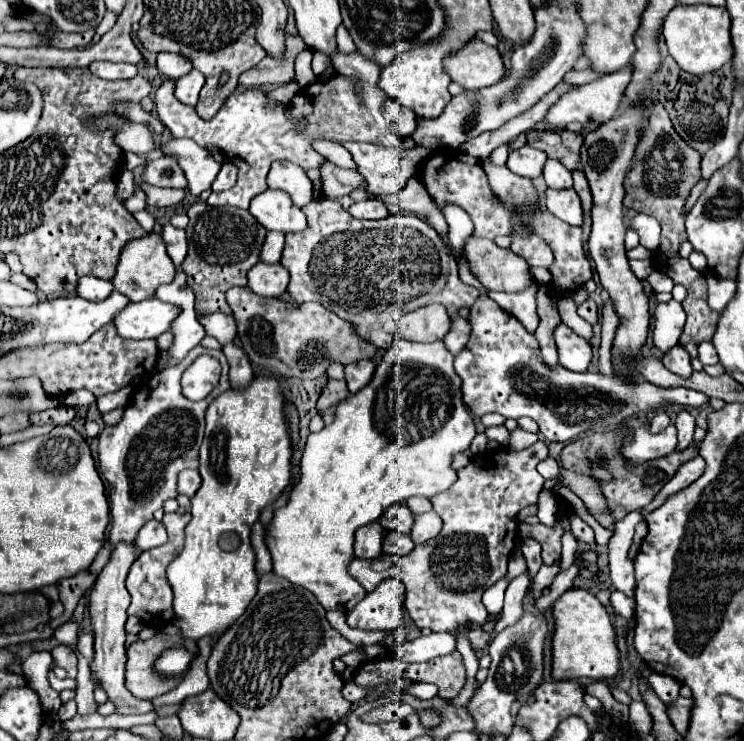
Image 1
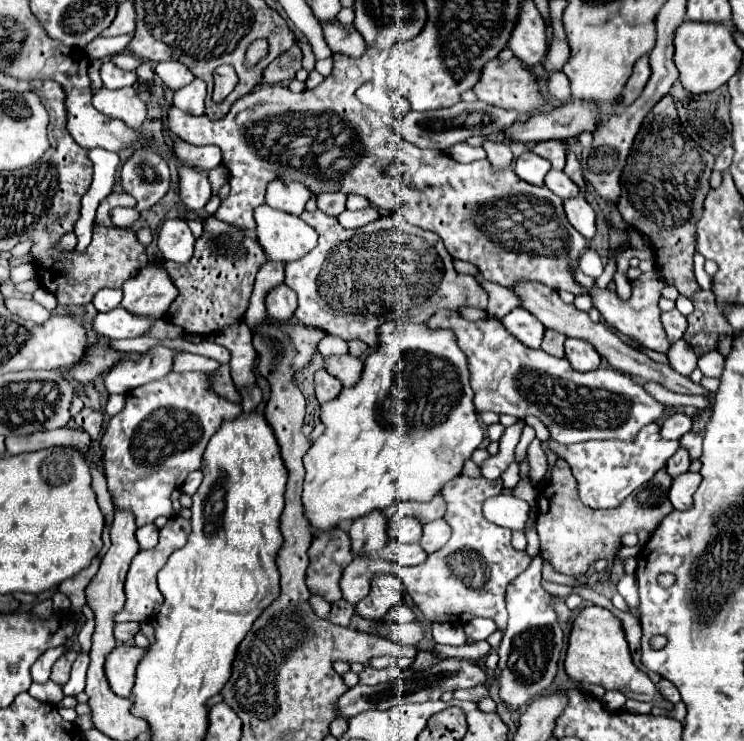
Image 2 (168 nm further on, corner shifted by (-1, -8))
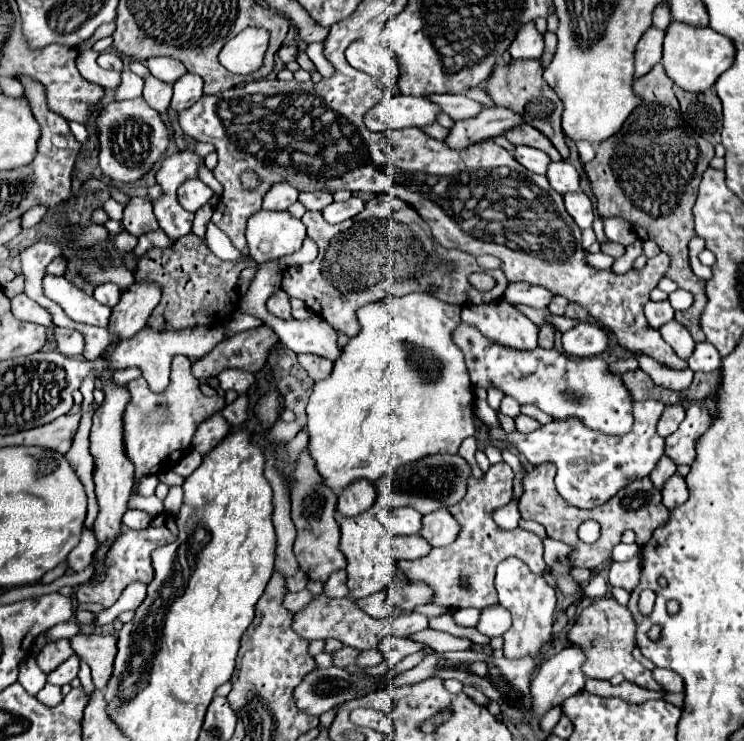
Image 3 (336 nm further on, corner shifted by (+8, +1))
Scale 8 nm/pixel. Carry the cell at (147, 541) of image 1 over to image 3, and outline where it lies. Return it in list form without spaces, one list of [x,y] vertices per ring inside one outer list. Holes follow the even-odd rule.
[[[127,510],[123,514],[123,524],[133,530],[141,530],[141,528],[149,526],[149,522],[151,522],[151,516],[143,510]]]

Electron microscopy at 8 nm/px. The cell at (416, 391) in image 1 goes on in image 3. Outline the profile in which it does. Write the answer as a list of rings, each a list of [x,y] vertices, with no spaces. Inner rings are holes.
[[[413,292],[401,298],[385,298],[373,304],[365,304],[357,310],[357,318],[361,324],[361,332],[353,338],[349,338],[349,342],[341,348],[341,358],[335,360],[333,372],[321,380],[315,382],[309,404],[307,404],[307,432],[309,432],[309,452],[317,464],[319,474],[325,478],[325,484],[339,494],[349,482],[357,480],[357,478],[365,478],[369,482],[375,482],[377,478],[385,476],[389,470],[397,468],[397,466],[405,466],[405,462],[415,462],[417,458],[423,458],[425,454],[455,454],[459,450],[459,444],[467,438],[473,436],[475,432],[475,408],[473,408],[473,386],[469,380],[469,372],[465,366],[465,358],[463,352],[459,350],[459,346],[453,342],[453,330],[461,324],[461,306],[453,306],[447,304],[427,292]]]

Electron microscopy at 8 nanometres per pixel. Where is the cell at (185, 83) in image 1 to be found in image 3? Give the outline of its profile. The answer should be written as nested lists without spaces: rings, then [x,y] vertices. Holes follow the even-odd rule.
[[[187,72],[185,76],[181,76],[175,82],[175,94],[171,100],[171,108],[175,112],[187,110],[189,106],[193,106],[199,98],[203,96],[203,78],[197,74]]]

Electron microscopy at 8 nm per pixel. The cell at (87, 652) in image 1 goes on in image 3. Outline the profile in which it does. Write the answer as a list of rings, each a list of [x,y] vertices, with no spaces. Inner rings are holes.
[[[71,656],[59,668],[55,668],[53,672],[47,674],[47,682],[55,684],[55,686],[63,686],[63,684],[69,684],[77,676],[77,672],[79,672],[79,658]]]

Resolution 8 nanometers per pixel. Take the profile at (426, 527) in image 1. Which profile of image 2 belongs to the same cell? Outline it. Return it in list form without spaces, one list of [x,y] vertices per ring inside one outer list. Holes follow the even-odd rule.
[[[436,519],[436,521],[424,525],[420,545],[426,553],[434,553],[440,547],[444,547],[448,539],[450,539],[450,525],[444,519]]]

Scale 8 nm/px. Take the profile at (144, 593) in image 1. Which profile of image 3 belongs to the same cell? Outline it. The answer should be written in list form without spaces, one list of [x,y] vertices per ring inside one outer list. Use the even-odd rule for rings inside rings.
[[[171,514],[155,516],[145,530],[125,530],[115,540],[111,550],[107,552],[105,578],[101,582],[87,580],[87,582],[79,584],[79,588],[75,590],[77,602],[99,602],[103,608],[111,608],[115,604],[115,600],[121,596],[121,590],[125,590],[125,586],[129,586],[129,582],[139,580],[139,582],[149,584],[153,580],[153,574],[155,574],[153,564],[151,564],[151,552],[159,546],[171,544],[175,538],[177,538],[177,524],[175,524],[175,518]]]

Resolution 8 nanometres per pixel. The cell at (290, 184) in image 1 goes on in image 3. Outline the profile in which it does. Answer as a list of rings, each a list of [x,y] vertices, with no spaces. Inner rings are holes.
[[[281,184],[281,186],[273,186],[265,198],[263,198],[263,208],[265,210],[287,210],[295,200],[297,200],[297,190],[293,190],[293,186],[289,184]]]

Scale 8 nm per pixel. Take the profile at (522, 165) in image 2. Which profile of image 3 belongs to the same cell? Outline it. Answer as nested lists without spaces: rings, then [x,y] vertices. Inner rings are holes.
[[[517,146],[515,156],[517,156],[517,162],[521,162],[527,170],[531,170],[535,174],[545,174],[547,166],[551,162],[551,158],[545,152],[531,148],[531,146]]]

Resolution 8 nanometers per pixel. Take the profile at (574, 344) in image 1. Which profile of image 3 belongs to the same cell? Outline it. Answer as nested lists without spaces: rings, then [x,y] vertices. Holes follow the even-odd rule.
[[[581,322],[563,334],[563,348],[571,358],[599,356],[609,348],[607,328],[597,322]]]

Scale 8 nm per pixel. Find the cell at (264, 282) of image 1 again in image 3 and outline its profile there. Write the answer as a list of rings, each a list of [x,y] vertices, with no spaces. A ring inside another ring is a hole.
[[[277,290],[269,300],[267,300],[267,310],[281,318],[281,320],[289,320],[291,318],[291,304],[289,304],[289,296],[283,290]]]

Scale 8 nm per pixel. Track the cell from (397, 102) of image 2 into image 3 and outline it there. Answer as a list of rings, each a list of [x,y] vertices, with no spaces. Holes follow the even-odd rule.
[[[363,40],[349,44],[345,50],[347,62],[361,70],[367,72],[375,78],[375,82],[397,96],[397,78],[399,78],[399,66],[397,66],[397,56],[393,56],[393,50],[389,46],[367,46]]]

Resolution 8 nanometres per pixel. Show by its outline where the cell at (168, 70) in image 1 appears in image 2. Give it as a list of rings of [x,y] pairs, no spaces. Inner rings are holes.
[[[162,61],[156,65],[154,71],[162,79],[162,83],[174,91],[188,85],[194,79],[194,75],[188,71],[188,67],[182,65],[180,61]]]

